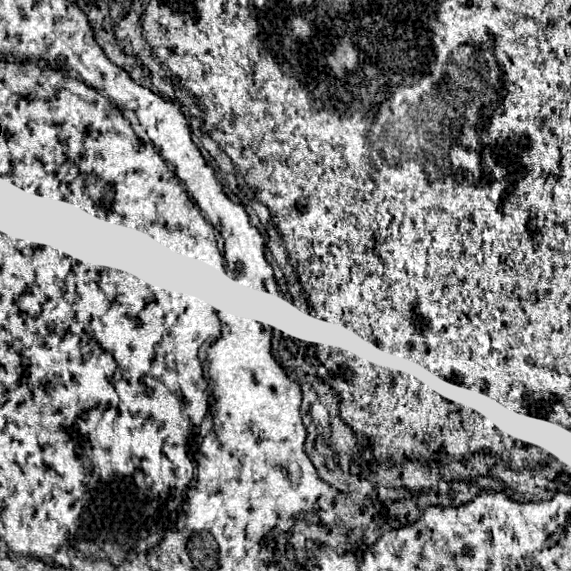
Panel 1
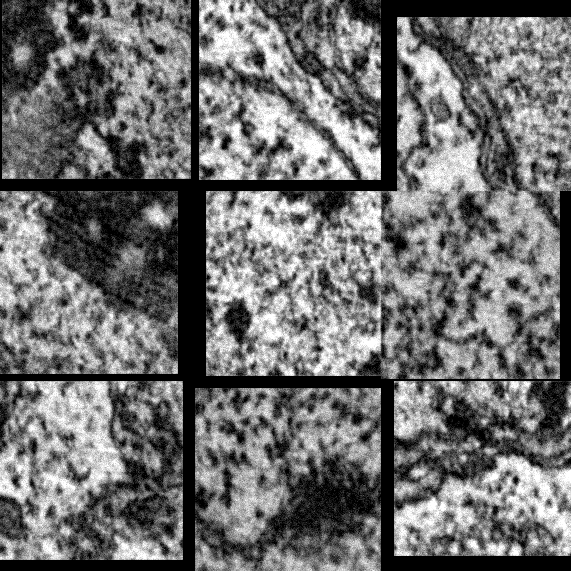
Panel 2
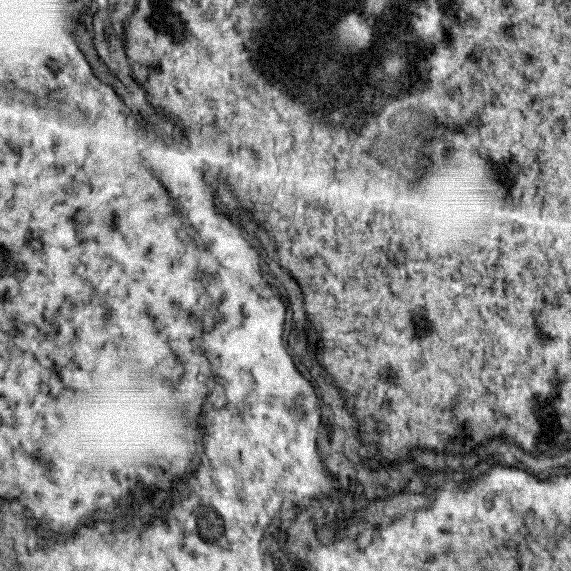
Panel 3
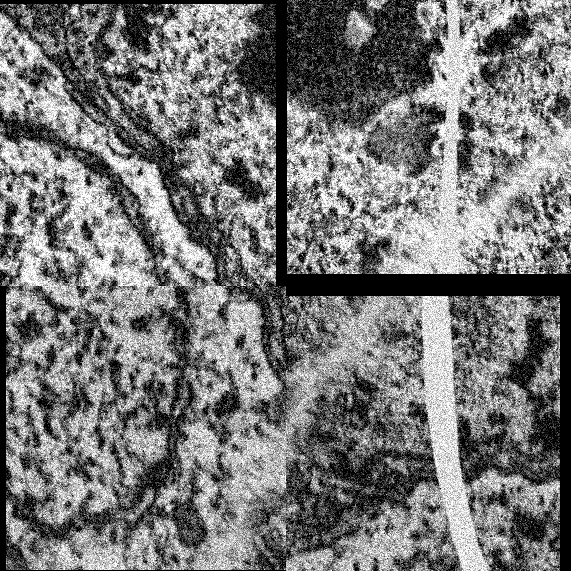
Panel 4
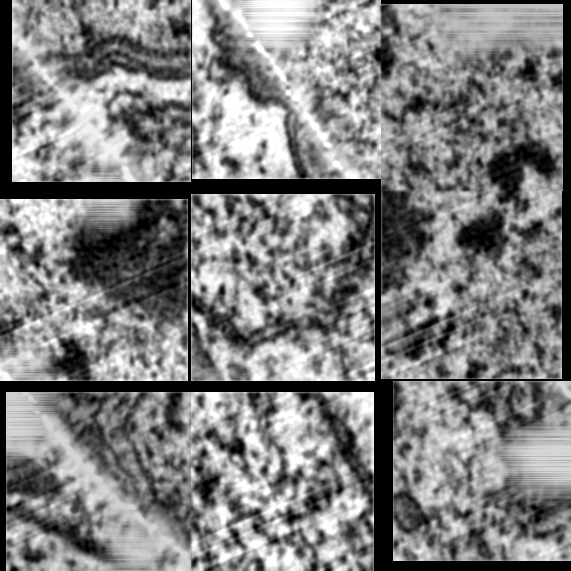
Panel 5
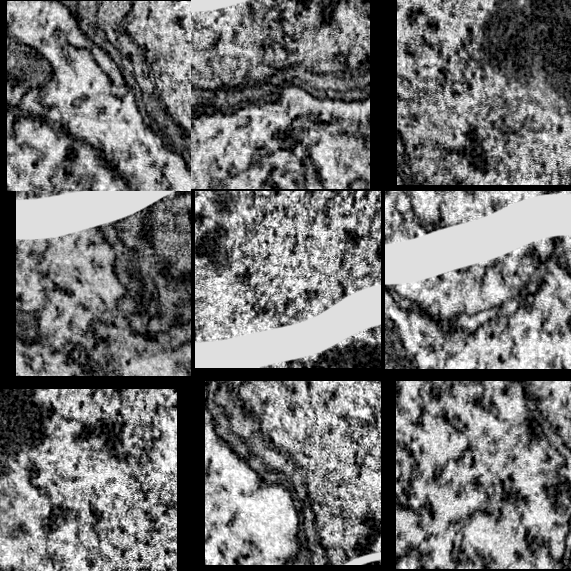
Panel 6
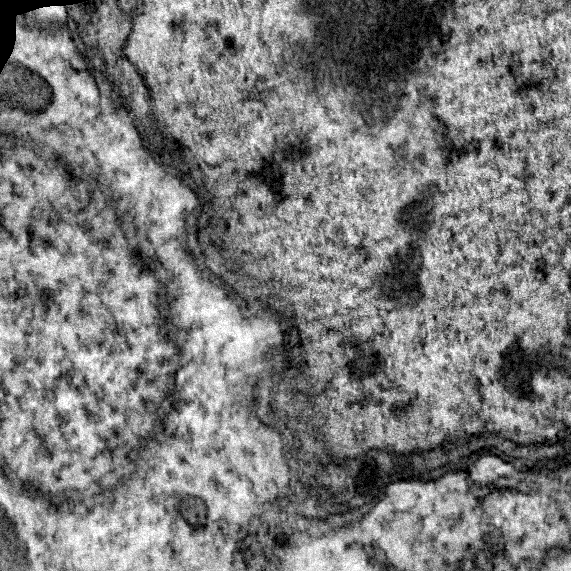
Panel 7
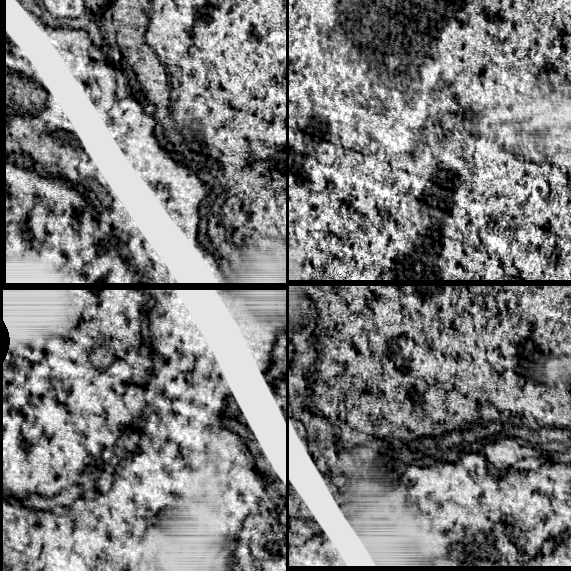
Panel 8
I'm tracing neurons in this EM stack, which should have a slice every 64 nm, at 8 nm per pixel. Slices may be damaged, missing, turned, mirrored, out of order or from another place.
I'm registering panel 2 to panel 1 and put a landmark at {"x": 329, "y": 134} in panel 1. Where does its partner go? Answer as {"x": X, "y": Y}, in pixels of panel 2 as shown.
{"x": 118, "y": 333}

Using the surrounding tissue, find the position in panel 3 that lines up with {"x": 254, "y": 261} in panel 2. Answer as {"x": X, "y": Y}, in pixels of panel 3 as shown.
{"x": 437, "y": 267}

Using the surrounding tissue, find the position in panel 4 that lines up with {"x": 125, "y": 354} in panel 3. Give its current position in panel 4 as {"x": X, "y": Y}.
{"x": 106, "y": 357}

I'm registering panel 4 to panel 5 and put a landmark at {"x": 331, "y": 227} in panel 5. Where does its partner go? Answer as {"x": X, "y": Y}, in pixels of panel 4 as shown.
{"x": 131, "y": 413}

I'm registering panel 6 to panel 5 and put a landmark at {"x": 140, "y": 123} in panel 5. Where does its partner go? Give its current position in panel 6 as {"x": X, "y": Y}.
{"x": 317, "y": 149}

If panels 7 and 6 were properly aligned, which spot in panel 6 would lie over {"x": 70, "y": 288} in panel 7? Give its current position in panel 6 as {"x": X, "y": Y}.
{"x": 461, "y": 462}

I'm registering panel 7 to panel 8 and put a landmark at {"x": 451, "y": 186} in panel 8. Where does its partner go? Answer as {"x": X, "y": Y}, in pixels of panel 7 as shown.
{"x": 432, "y": 202}

